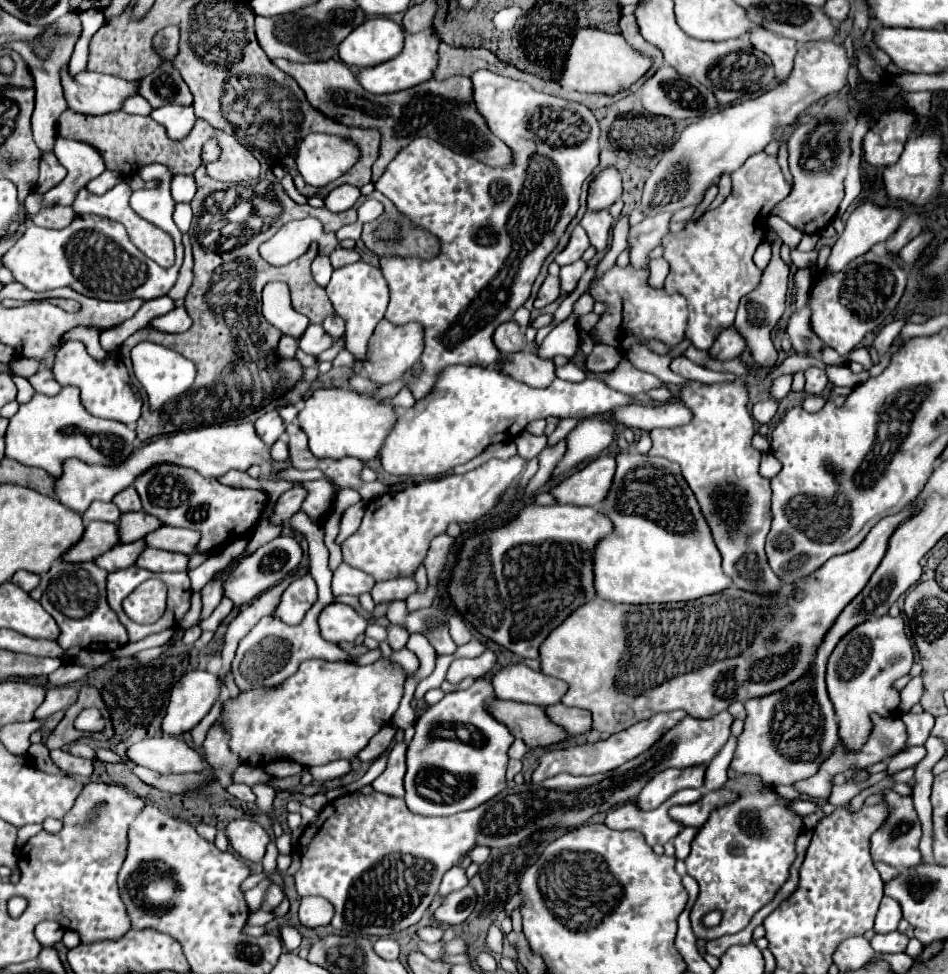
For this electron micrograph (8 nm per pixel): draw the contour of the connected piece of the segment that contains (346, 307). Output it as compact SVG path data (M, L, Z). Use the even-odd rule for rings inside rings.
M354 262L350 266L338 268L332 272L332 278L326 286L326 294L338 312L338 316L346 322L346 350L352 352L358 360L366 356L366 344L376 328L376 324L384 318L388 306L388 284L378 268L366 262Z

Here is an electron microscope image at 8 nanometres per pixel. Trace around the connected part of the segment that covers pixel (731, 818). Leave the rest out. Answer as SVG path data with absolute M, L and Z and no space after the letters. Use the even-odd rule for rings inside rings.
M738 774L722 788L736 792L738 798L710 814L710 818L698 828L692 852L686 858L688 874L700 884L690 922L694 936L702 940L736 934L776 896L790 876L790 866L796 860L796 838L804 828L802 816L788 808L788 800L780 798L776 790L756 774ZM742 824L746 824L746 830ZM710 910L722 910L724 918L720 926L706 930L702 926L702 916Z

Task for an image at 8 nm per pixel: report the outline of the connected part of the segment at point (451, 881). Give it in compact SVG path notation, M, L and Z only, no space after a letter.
M452 866L452 868L444 874L444 878L442 878L442 884L440 884L438 894L440 894L440 896L446 896L446 894L450 894L452 890L458 890L458 888L462 888L462 886L466 886L466 884L468 884L466 870L464 870L462 866Z

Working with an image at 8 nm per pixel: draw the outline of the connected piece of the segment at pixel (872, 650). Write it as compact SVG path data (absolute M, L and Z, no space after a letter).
M882 616L878 620L868 620L838 642L828 660L826 684L838 718L838 734L846 748L858 752L866 744L874 728L870 718L872 714L886 718L898 712L900 692L894 688L894 682L910 672L912 662L914 652L901 616Z

